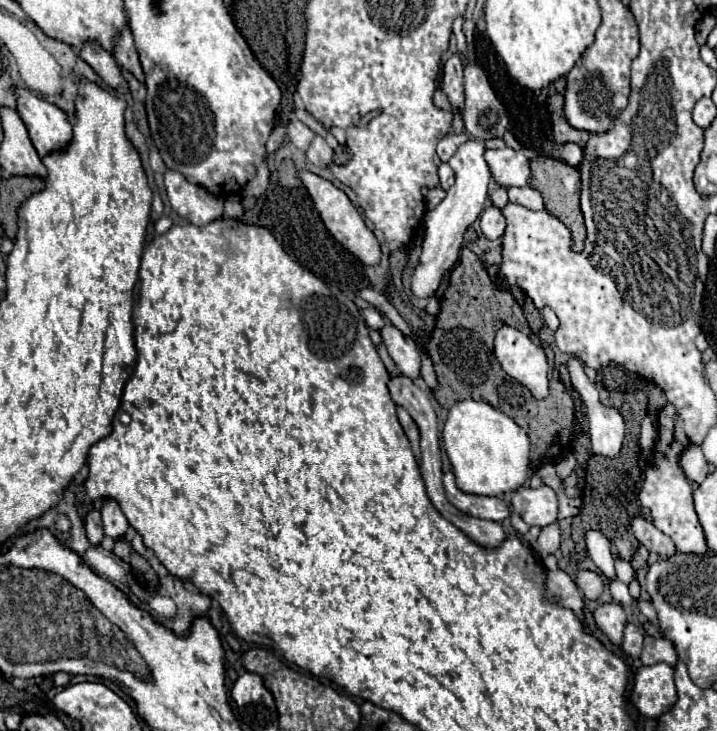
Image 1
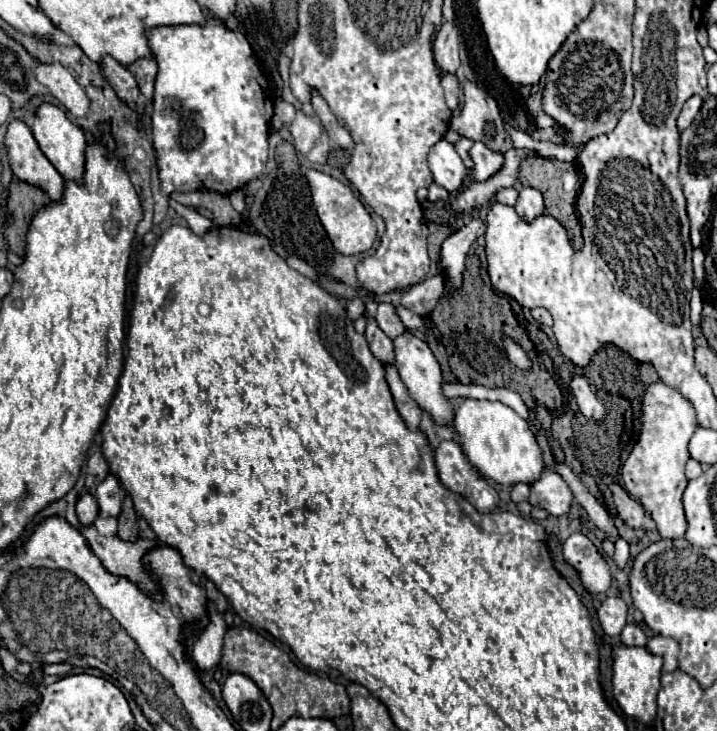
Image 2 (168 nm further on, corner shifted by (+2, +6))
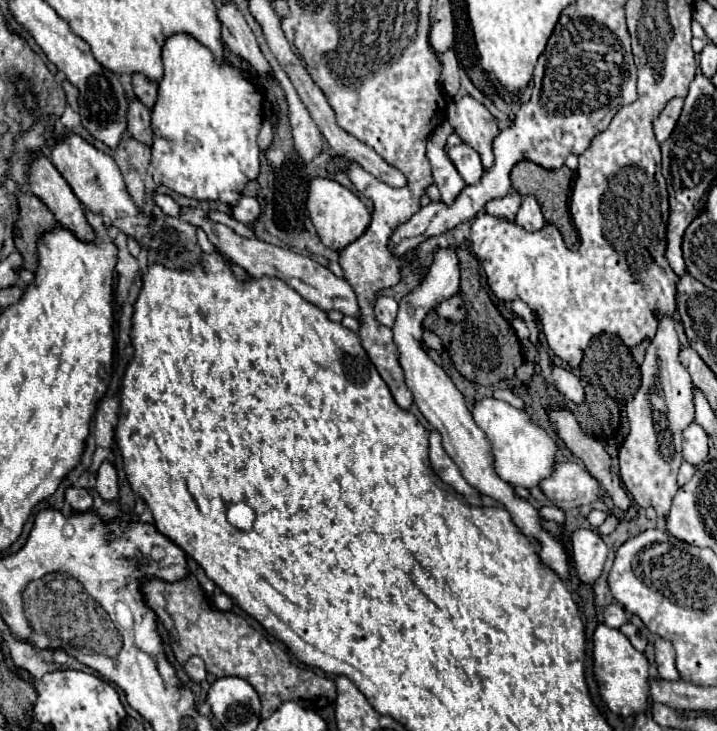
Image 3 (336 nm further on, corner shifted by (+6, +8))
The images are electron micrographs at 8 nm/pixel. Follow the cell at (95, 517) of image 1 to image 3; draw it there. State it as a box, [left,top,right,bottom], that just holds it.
[65,487,93,511]

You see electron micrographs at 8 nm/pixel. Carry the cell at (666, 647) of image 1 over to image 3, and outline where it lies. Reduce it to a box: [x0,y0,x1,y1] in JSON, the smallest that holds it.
[655,639,681,681]

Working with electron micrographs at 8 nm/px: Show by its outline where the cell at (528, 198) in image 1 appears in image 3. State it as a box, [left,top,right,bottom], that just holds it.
[515,195,545,231]

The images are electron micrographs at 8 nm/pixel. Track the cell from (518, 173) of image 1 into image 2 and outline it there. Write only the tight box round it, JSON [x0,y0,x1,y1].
[471,143,505,181]

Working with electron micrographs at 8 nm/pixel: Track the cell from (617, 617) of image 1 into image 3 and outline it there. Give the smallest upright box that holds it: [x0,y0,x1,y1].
[605,603,627,629]

